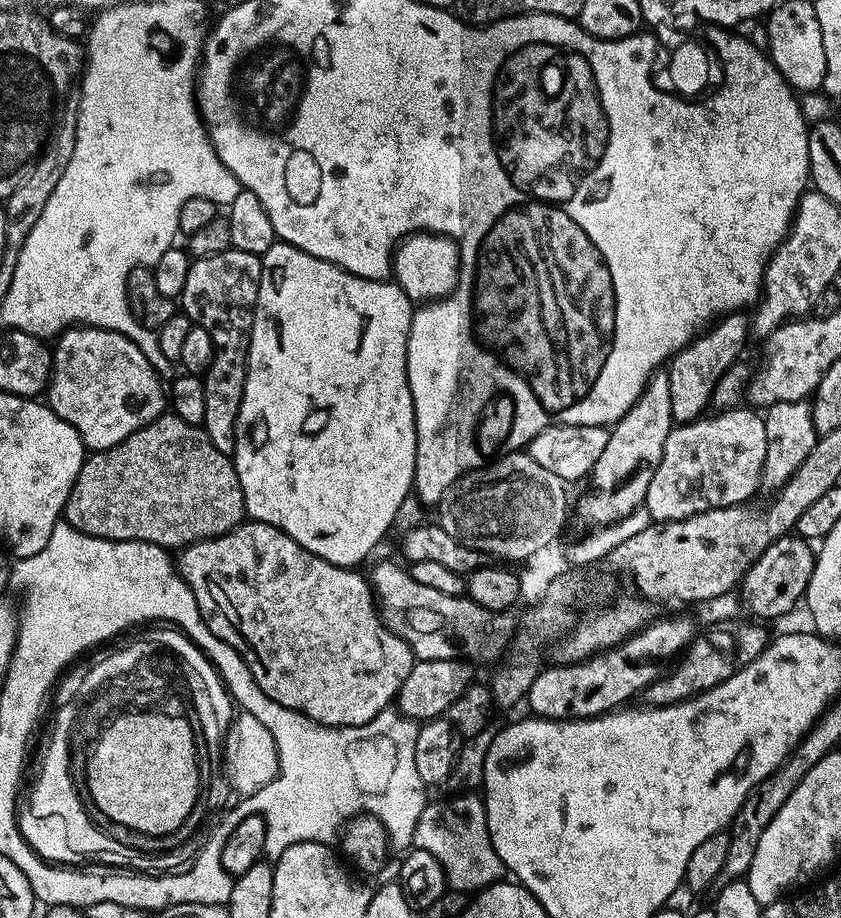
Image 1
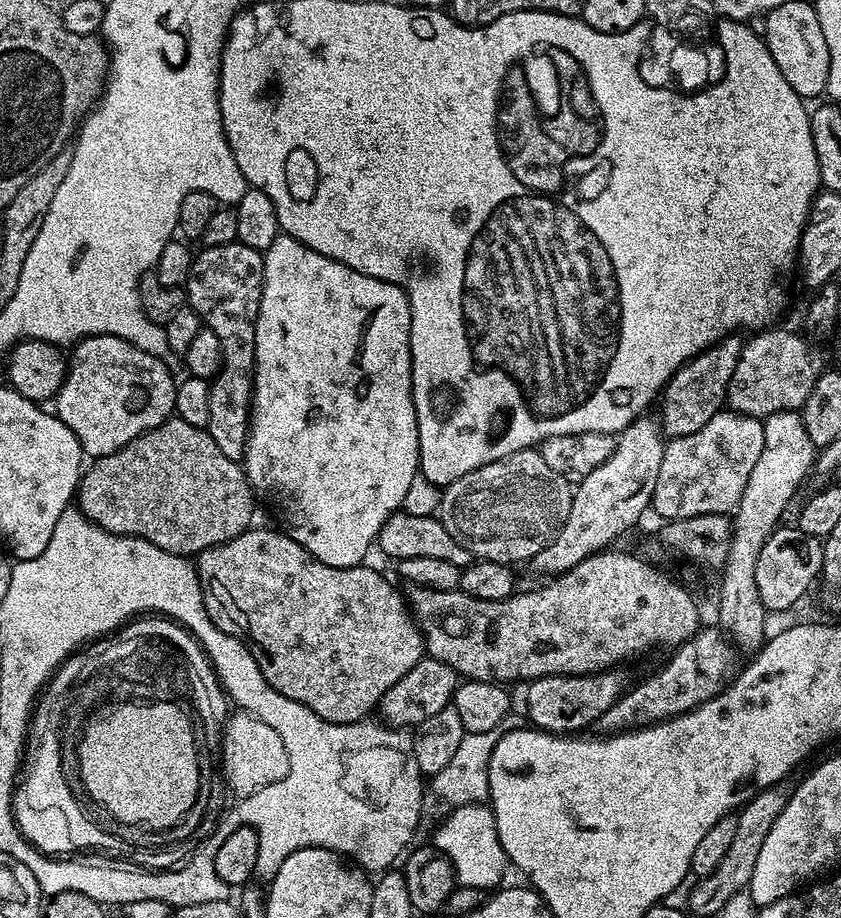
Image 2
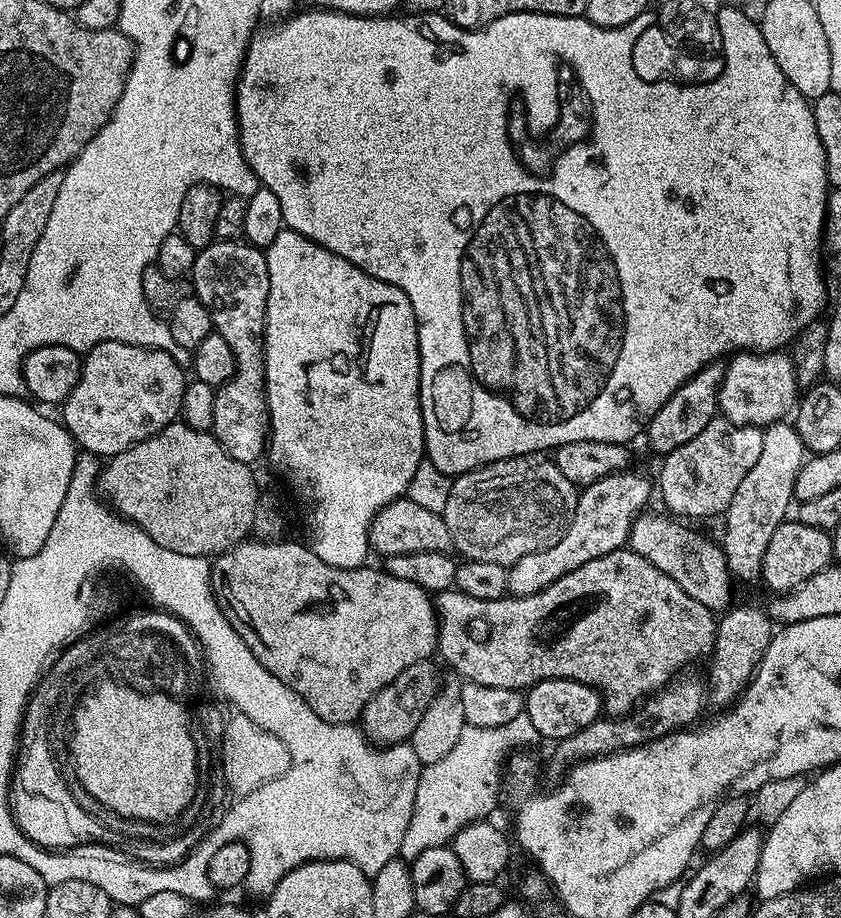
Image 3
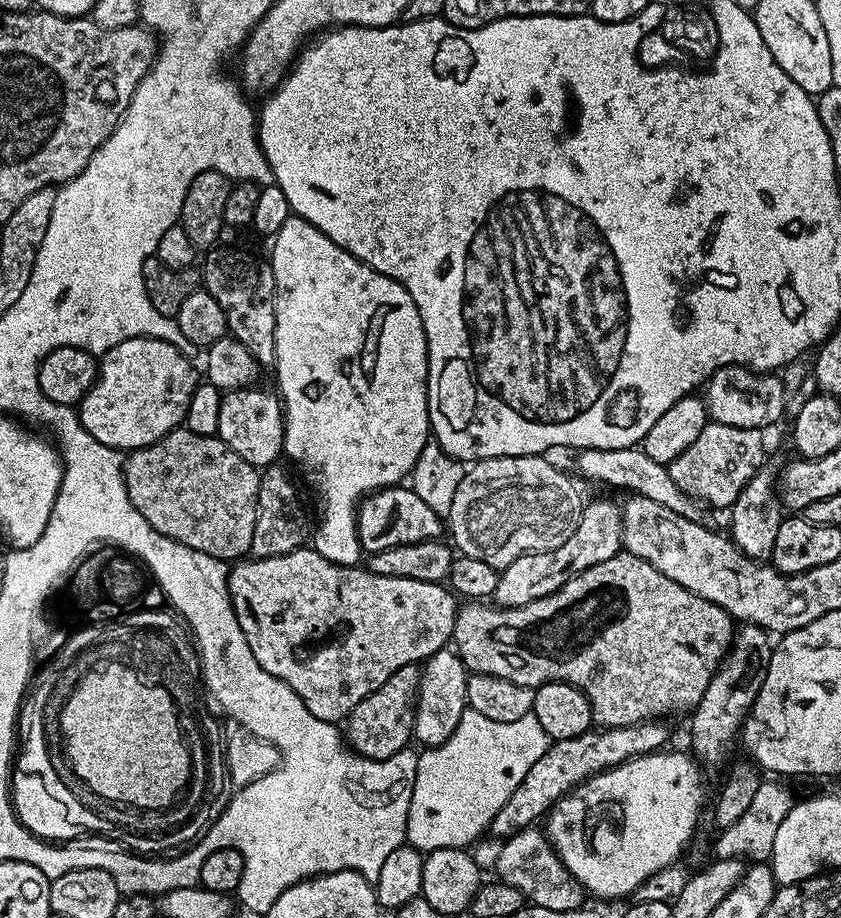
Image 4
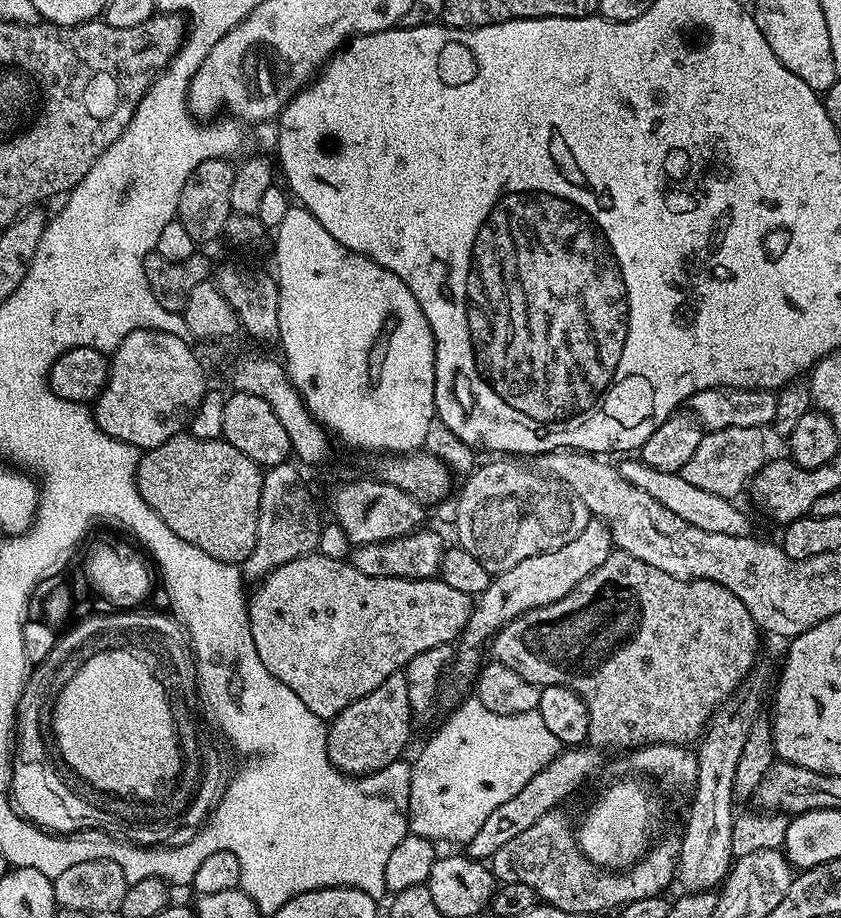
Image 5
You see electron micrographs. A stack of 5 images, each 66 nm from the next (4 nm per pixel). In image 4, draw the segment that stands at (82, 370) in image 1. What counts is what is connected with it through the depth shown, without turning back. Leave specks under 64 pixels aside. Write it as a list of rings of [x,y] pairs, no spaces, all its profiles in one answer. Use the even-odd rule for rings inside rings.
[[[130,338],[118,342],[118,346],[107,349],[99,357],[96,381],[92,389],[80,399],[78,415],[86,434],[94,434],[102,446],[135,450],[158,442],[166,434],[181,427],[190,406],[198,377],[190,361],[181,349],[158,338]]]

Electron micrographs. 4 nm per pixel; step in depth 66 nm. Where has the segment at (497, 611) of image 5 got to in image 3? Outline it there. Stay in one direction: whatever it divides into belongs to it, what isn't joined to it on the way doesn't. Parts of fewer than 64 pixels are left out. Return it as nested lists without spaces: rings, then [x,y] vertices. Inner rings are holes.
[[[632,471],[604,476],[598,482],[587,485],[577,495],[576,509],[564,535],[559,536],[549,548],[526,554],[526,558],[518,558],[518,562],[508,568],[508,590],[511,595],[538,594],[558,578],[570,574],[570,570],[578,570],[578,566],[628,544],[632,523],[638,514],[645,511],[644,503],[654,496],[653,481],[651,484],[642,473]]]

